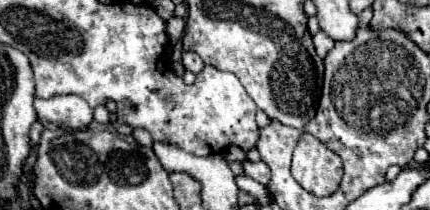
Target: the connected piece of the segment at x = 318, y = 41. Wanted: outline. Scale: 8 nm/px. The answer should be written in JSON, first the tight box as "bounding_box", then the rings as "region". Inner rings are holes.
{"bounding_box":[313,32,333,58],"region":[[[317,32],[315,36],[313,36],[313,44],[315,44],[315,50],[317,50],[317,54],[321,56],[321,58],[325,58],[327,56],[327,52],[333,48],[333,40],[331,38],[327,38],[327,34],[323,34],[323,32]]]}

